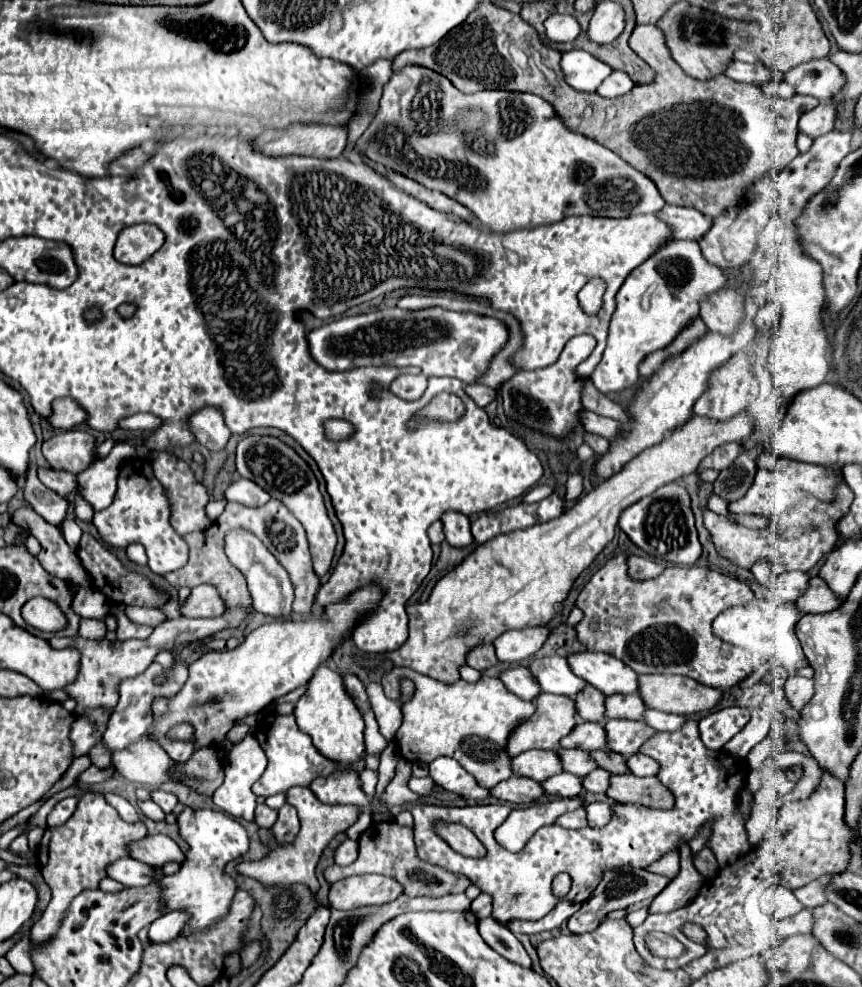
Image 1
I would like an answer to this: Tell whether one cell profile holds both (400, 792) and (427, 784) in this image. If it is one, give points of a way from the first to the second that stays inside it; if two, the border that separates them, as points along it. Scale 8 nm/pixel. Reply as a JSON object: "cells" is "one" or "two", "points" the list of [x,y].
{"cells":"two","points":[[412,775],[410,777],[409,787],[414,792],[421,794],[423,797]]}

